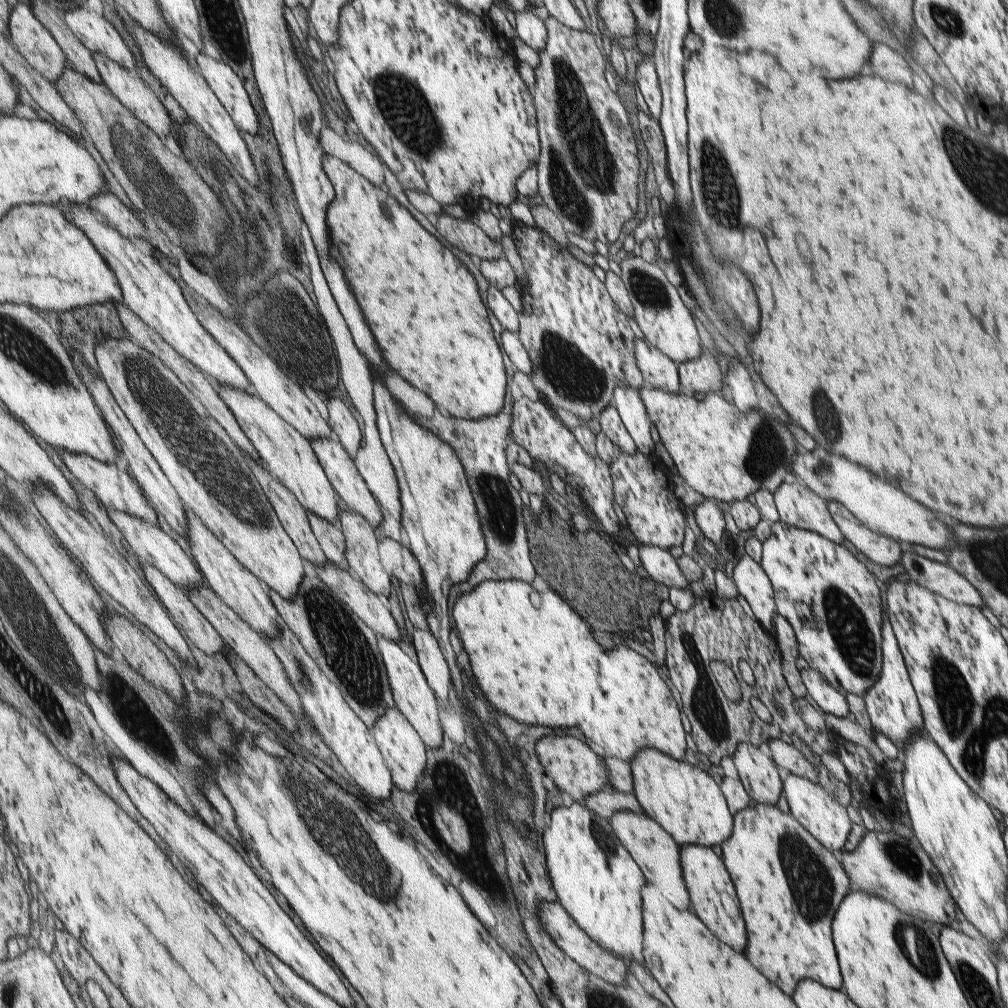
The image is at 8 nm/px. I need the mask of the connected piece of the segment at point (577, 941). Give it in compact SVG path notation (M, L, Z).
M543 901L537 906L537 918L543 926L543 930L549 934L549 938L553 940L557 947L571 958L572 962L579 964L581 968L585 968L587 972L601 978L608 984L613 986L626 985L625 976L628 971L628 964L621 958L615 958L615 954L605 952L598 942L591 940L575 922L573 918L563 910L563 906L558 901Z

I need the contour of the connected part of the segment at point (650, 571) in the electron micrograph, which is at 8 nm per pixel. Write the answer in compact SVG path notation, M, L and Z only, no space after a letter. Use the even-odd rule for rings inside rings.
M642 545L638 548L641 569L647 572L649 579L665 587L685 589L688 583L683 578L675 558L667 550L657 546Z

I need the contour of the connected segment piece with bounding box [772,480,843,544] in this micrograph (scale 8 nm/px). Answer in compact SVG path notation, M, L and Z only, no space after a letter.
M800 481L783 482L772 498L780 522L842 544L841 532L827 511L826 502Z

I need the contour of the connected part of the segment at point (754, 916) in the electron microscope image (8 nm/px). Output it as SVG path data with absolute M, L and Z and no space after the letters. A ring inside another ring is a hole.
M751 803L748 808L739 810L734 817L734 832L731 832L731 837L724 844L719 846L721 848L721 862L723 867L729 874L729 879L735 886L735 894L737 894L737 900L739 900L739 906L741 906L741 914L743 914L743 920L745 920L745 928L747 928L747 944L745 944L745 954L747 954L747 960L755 960L755 964L759 964L759 968L763 968L763 974L767 976L767 980L775 980L775 984L779 984L779 988L783 988L783 992L787 992L787 997L794 995L797 990L797 985L805 979L817 981L821 985L825 985L830 989L842 989L842 977L832 942L831 931L829 930L829 924L832 922L832 917L841 902L841 899L851 890L850 878L844 869L843 862L837 862L833 858L830 850L823 848L823 845L819 844L817 840L801 824L798 820L790 816L790 814L780 812L775 806L769 806L769 804ZM749 938L751 942L755 940L759 946L757 950L751 952L749 956Z

